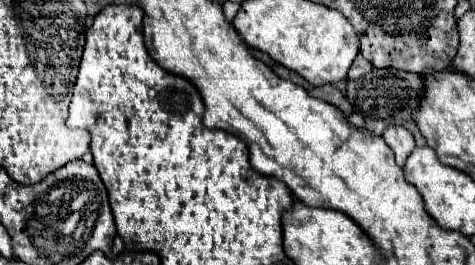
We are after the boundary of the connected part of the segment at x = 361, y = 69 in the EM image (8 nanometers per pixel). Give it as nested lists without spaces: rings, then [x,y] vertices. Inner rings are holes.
[[[361,55],[355,59],[355,63],[351,65],[351,69],[349,69],[349,75],[347,75],[347,79],[351,79],[351,81],[357,81],[359,77],[363,77],[365,73],[369,73],[373,69],[373,65],[367,61],[367,59],[363,59]]]

